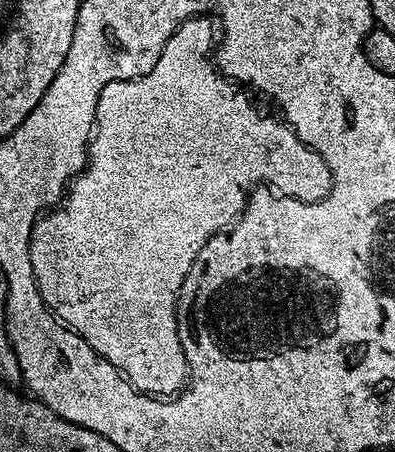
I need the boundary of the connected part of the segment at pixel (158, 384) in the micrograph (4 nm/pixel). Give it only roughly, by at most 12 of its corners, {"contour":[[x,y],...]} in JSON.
{"contour":[[186,19],[101,89],[31,230],[47,308],[138,391],[249,189],[331,170]]}

